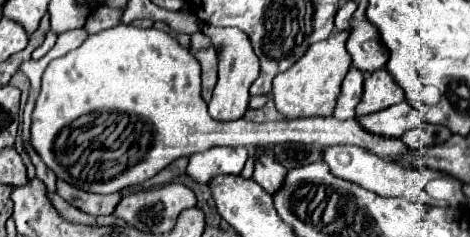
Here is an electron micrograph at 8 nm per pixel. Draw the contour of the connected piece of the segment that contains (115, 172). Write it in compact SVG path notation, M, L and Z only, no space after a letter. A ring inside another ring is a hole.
M118 25L118 27L110 27L110 29L104 29L100 33L94 33L94 35L88 35L88 39L74 51L70 51L68 55L60 57L60 59L54 59L44 75L42 75L42 89L40 89L40 95L36 99L36 107L34 107L34 113L32 113L32 127L30 127L30 133L32 133L32 145L34 149L38 151L38 155L42 157L42 161L58 175L58 179L64 179L66 183L78 187L78 189L84 189L84 191L90 191L90 193L116 193L124 187L130 187L130 185L138 185L138 183L144 183L146 179L154 177L158 171L162 171L166 165L170 165L174 159L178 157L190 157L192 153L198 153L198 151L206 151L206 149L212 149L212 147L218 147L218 145L226 145L226 147L258 147L258 145L268 145L268 143L288 143L288 141L294 141L294 143L306 143L306 145L320 145L320 147L330 147L330 145L358 145L358 147L364 147L368 149L370 153L382 157L382 159L390 159L390 161L396 161L400 163L402 157L406 157L408 151L412 151L402 139L396 139L396 137L382 137L382 135L376 135L376 133L370 133L366 131L364 127L360 127L360 123L356 119L334 119L334 117L316 117L316 119L294 119L290 123L286 121L274 121L274 123L252 123L252 121L244 121L244 119L238 119L238 121L228 121L228 123L222 123L222 121L216 121L208 115L208 109L206 109L206 101L202 99L201 95L201 67L200 63L188 53L188 49L180 47L176 39L172 39L170 35L150 27L150 29L138 29L138 27L132 27L132 25Z

